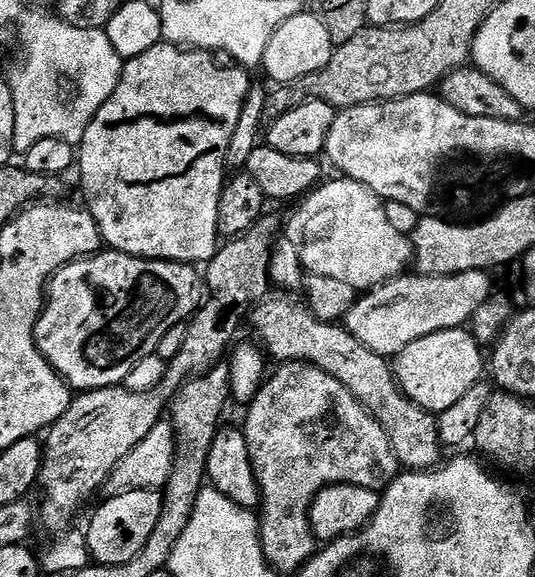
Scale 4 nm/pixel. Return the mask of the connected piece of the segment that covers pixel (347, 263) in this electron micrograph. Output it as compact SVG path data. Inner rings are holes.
M336 177L333 183L321 182L286 219L286 239L299 248L304 271L344 281L357 293L405 274L412 259L410 239L401 228L390 225L384 204L385 200L353 179Z

